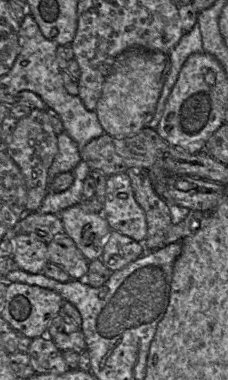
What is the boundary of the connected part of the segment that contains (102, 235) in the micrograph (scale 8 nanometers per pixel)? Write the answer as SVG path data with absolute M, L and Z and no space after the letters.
M78 205L64 209L59 214L64 233L68 235L90 262L100 259L106 238L111 232L102 213L85 212Z

